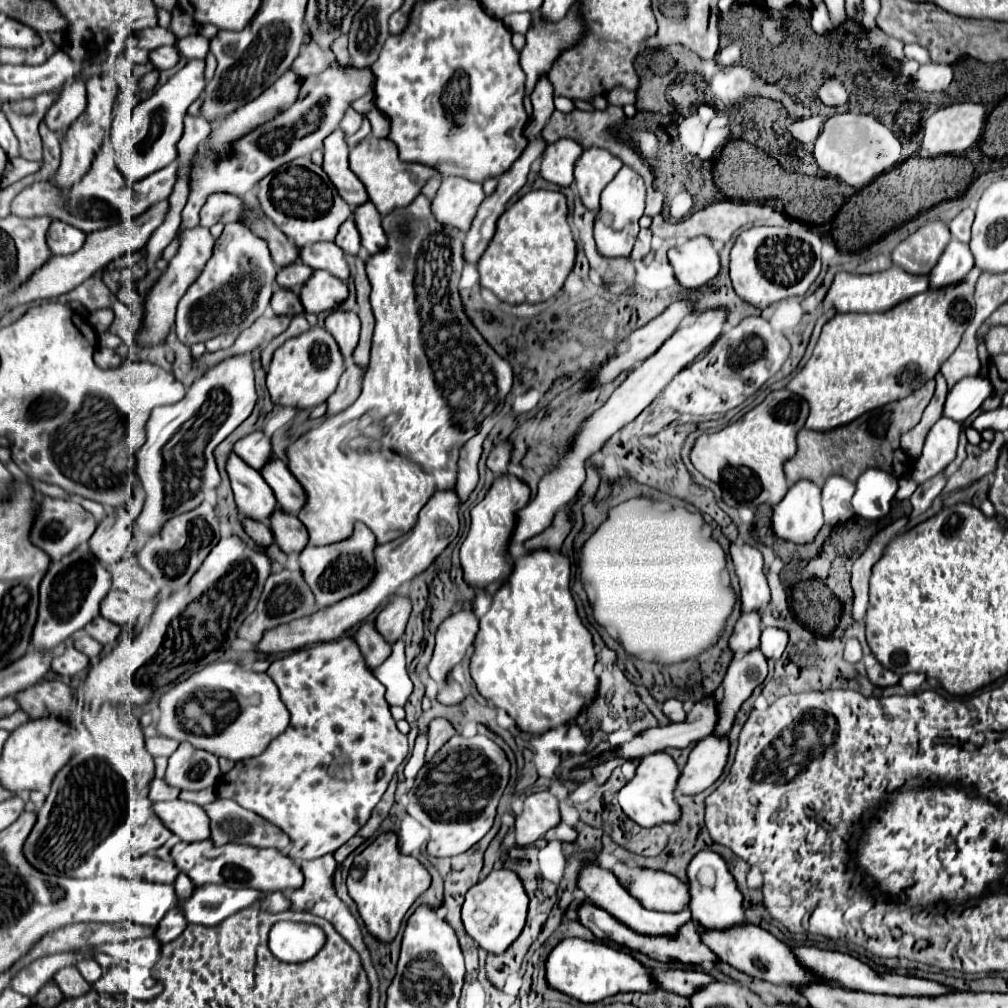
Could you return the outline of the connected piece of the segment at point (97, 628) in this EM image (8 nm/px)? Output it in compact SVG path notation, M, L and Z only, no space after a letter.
M98 616L98 618L94 618L90 624L86 624L84 630L86 630L94 640L98 640L100 644L116 642L118 636L120 636L120 632L122 632L122 628L120 628L118 624L110 622L110 620L102 618L102 616Z

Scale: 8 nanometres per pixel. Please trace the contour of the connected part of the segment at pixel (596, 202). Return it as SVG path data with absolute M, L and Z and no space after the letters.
M600 148L584 150L576 164L574 176L580 200L588 210L592 212L600 210L600 194L614 180L622 166L624 166L622 160L614 158L608 150Z

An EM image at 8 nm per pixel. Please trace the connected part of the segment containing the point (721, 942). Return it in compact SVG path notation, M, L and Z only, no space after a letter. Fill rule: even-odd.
M746 922L746 926L732 926L730 930L704 930L700 934L702 942L716 954L716 958L720 962L726 962L730 966L734 966L736 970L760 978L760 980L768 980L772 984L788 984L788 986L806 986L806 984L830 984L830 980L820 978L818 974L810 972L808 968L804 968L794 952L790 950L790 946L786 946L784 942L780 942L774 934L770 934L768 930L754 926L750 922Z

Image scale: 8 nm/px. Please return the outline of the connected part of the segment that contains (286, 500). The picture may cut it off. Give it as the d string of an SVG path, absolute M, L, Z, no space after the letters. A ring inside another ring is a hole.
M272 456L272 460L266 462L266 466L262 466L262 472L258 470L258 474L262 474L266 484L274 490L276 502L284 512L296 514L304 506L306 502L306 496L302 494L304 490L298 484L298 480L290 474L286 462Z

